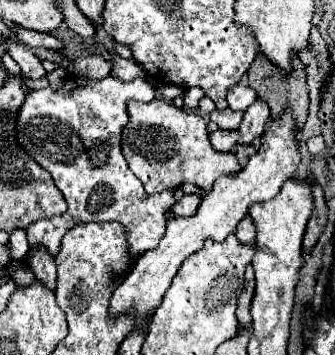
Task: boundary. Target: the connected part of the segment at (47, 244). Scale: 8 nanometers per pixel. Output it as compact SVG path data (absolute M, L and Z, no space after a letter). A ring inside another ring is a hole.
M71 75L63 89L53 91L49 87L45 89L27 89L25 101L19 107L17 113L17 141L21 143L23 151L33 157L43 169L47 169L53 175L53 181L57 189L63 193L69 209L63 215L53 215L47 219L41 219L37 223L31 223L27 231L27 241L31 249L45 247L51 257L57 255L63 235L73 229L79 223L101 223L101 221L117 221L125 227L127 233L127 249L129 257L137 259L145 251L157 247L157 243L163 237L163 225L157 219L155 213L155 195L145 195L141 181L131 173L131 169L125 163L125 157L121 155L121 131L127 123L125 115L125 103L129 99L137 101L151 101L155 97L155 89L145 79L133 79L129 83L117 79L117 77L105 77L105 79L85 79Z

